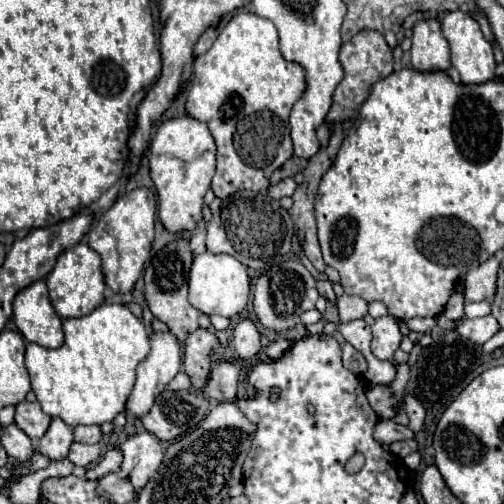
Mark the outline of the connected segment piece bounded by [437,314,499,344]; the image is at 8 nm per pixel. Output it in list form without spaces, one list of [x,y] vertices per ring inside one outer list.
[[[491,314],[481,316],[481,318],[473,318],[473,320],[457,320],[457,322],[449,322],[445,316],[439,316],[437,324],[445,330],[457,328],[457,332],[463,338],[469,338],[477,344],[485,344],[489,338],[493,338],[499,332],[499,322]]]

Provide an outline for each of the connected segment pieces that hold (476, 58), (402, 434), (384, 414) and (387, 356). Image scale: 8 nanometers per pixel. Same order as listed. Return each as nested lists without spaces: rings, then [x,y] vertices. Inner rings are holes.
[[[463,10],[447,12],[441,20],[441,28],[451,48],[451,66],[461,74],[463,84],[481,84],[495,78],[497,64],[493,58],[493,46],[485,40],[479,28],[479,22],[469,12],[463,12]]]
[[[379,420],[373,438],[379,444],[393,444],[393,442],[399,442],[399,440],[413,440],[415,434],[409,426],[397,424],[393,420]]]
[[[399,364],[397,378],[389,386],[369,386],[367,398],[379,418],[393,418],[399,412],[401,396],[409,380],[409,364]]]
[[[381,316],[371,326],[373,330],[373,342],[371,350],[379,360],[393,360],[395,350],[399,348],[403,334],[399,330],[399,322],[393,316]]]

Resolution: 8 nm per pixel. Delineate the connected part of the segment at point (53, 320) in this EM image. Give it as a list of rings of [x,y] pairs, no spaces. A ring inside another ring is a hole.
[[[43,280],[23,288],[13,300],[13,320],[27,342],[43,348],[63,346],[61,318],[55,314]]]

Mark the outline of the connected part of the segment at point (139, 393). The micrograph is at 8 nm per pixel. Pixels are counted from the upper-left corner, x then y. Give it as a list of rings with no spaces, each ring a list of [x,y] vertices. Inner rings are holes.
[[[153,332],[151,354],[137,366],[137,382],[127,398],[125,412],[141,418],[151,410],[155,398],[169,386],[181,368],[181,346],[173,334]]]

